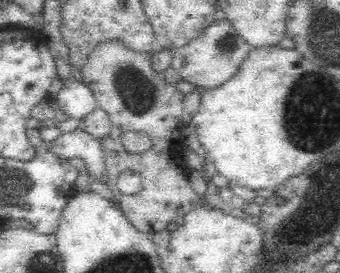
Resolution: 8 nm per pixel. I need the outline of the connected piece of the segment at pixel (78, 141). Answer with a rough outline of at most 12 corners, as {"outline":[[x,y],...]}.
{"outline":[[80,126],[60,132],[45,149],[81,158],[91,179],[104,180],[102,146]]}

